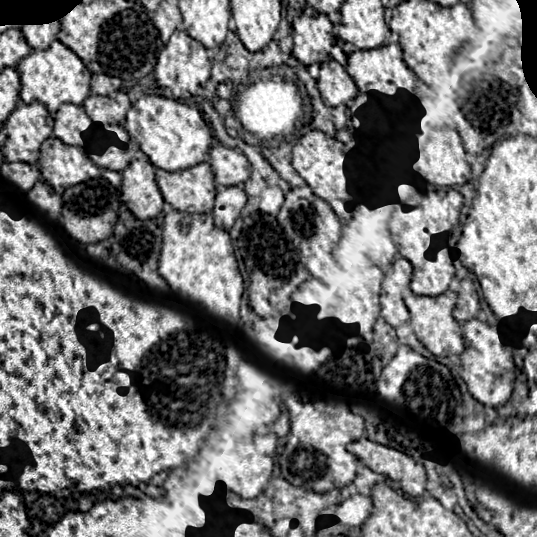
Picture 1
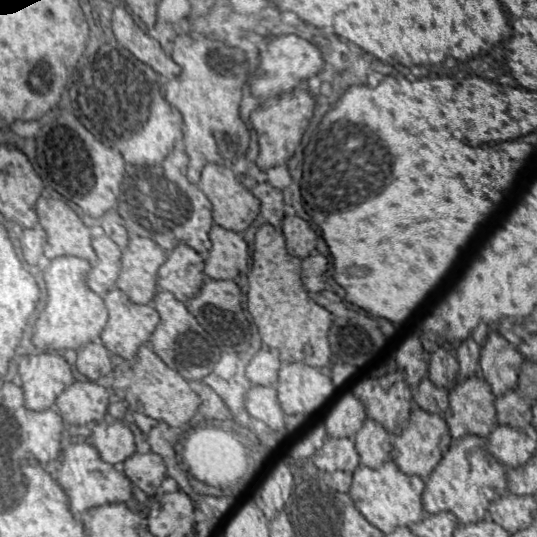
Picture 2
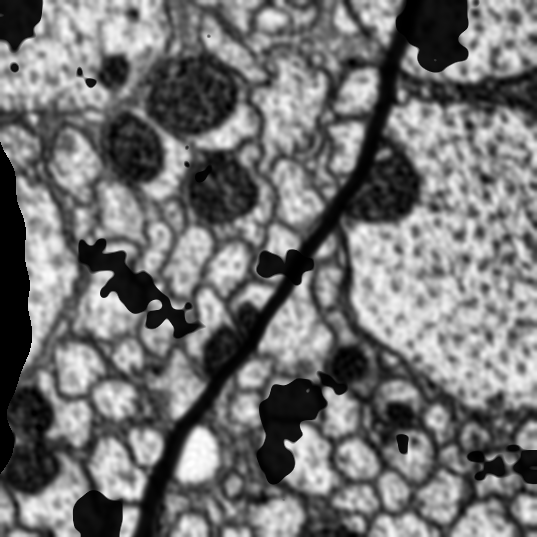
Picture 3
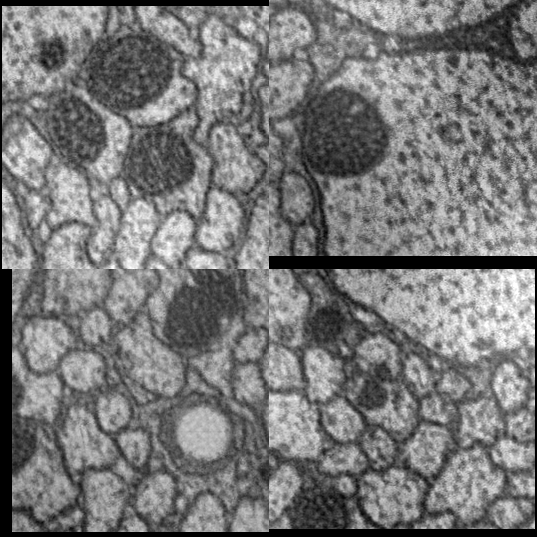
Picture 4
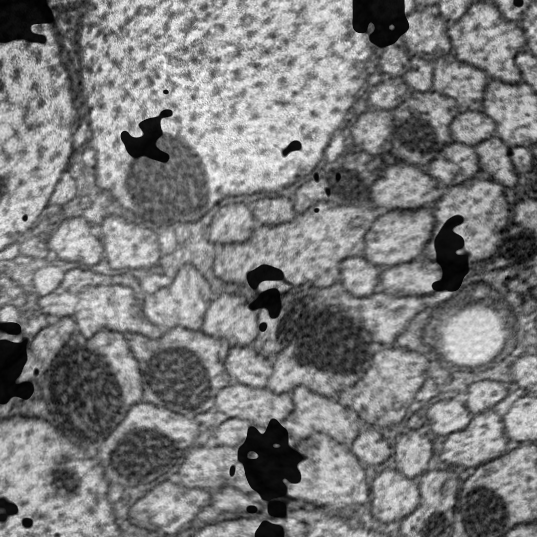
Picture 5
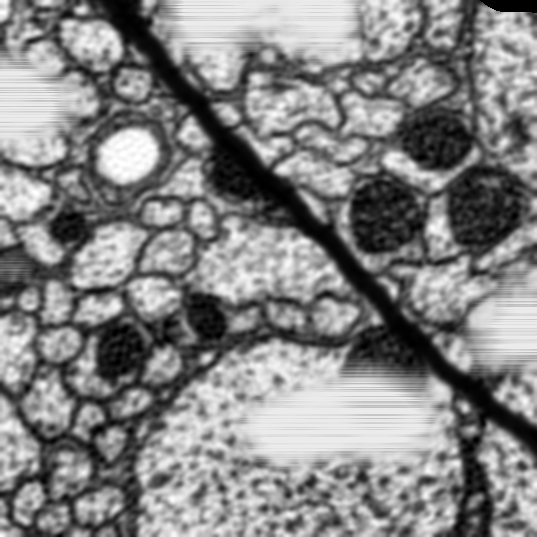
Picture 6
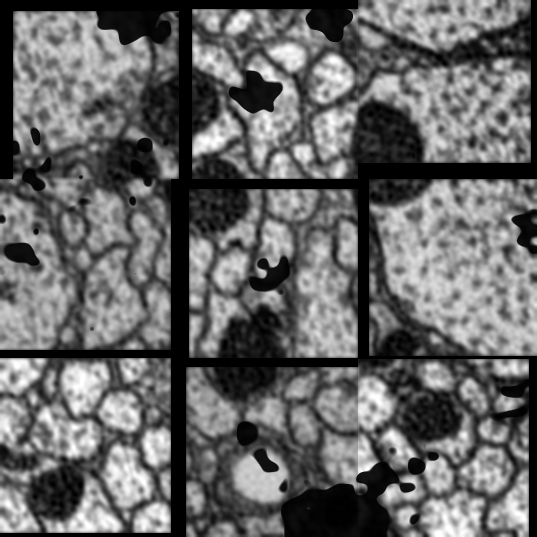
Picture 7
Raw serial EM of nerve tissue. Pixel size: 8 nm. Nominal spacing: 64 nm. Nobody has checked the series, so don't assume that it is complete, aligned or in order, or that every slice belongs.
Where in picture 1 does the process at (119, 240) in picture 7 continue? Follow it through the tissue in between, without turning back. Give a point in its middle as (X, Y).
(431, 318)

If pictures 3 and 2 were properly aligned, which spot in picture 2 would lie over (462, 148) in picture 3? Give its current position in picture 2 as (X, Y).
(433, 121)

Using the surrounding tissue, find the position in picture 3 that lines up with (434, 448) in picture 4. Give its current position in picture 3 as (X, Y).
(448, 496)

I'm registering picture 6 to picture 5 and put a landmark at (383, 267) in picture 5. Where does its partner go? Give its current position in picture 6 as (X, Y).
(182, 227)

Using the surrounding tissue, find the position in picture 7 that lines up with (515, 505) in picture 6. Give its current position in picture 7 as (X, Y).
(485, 11)

